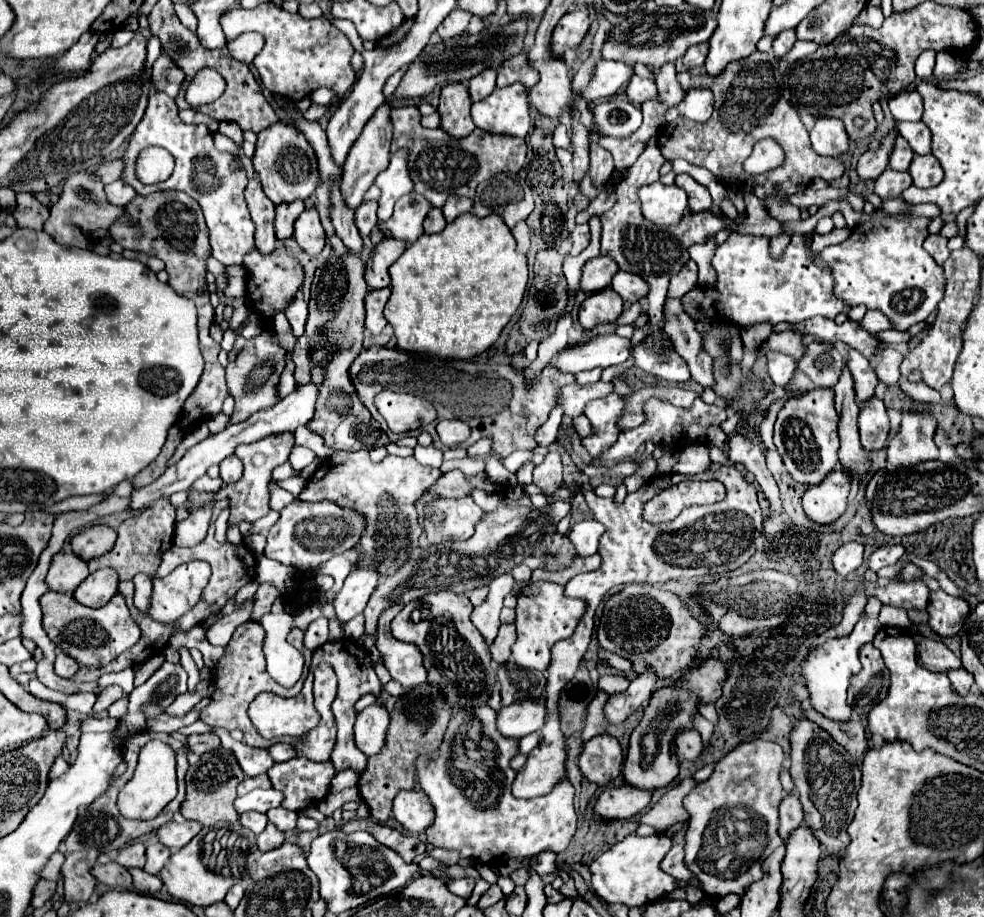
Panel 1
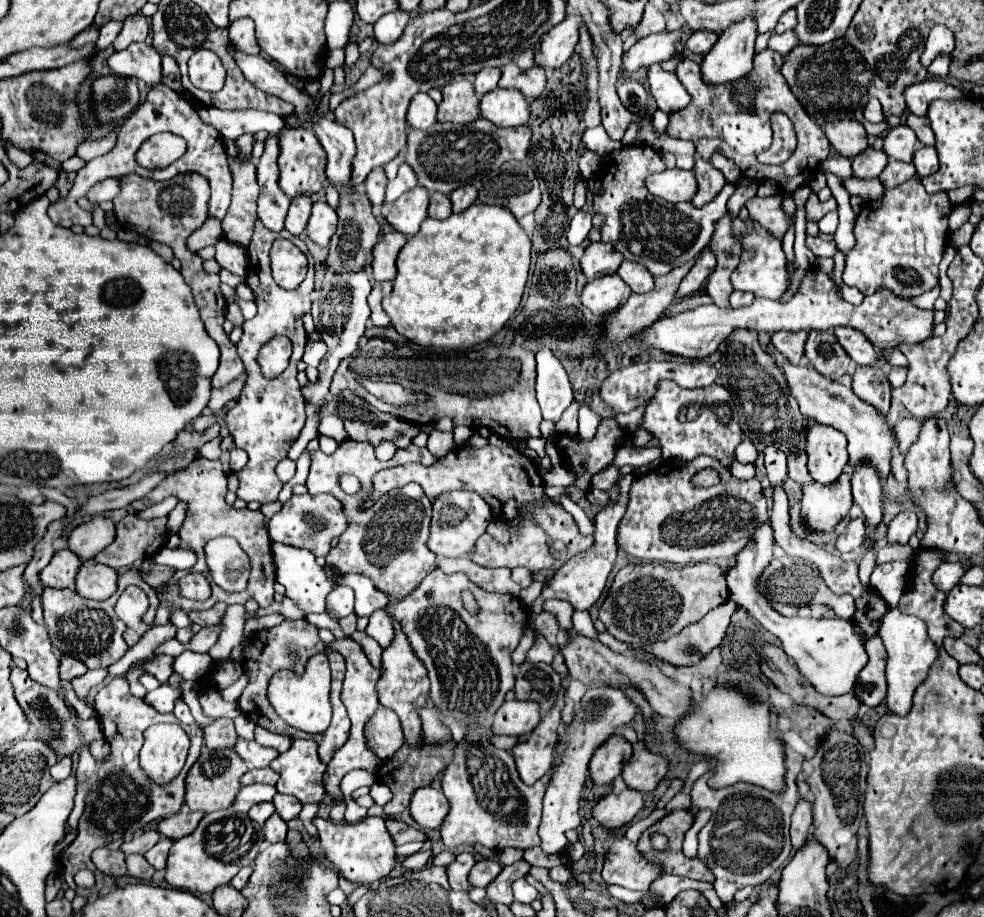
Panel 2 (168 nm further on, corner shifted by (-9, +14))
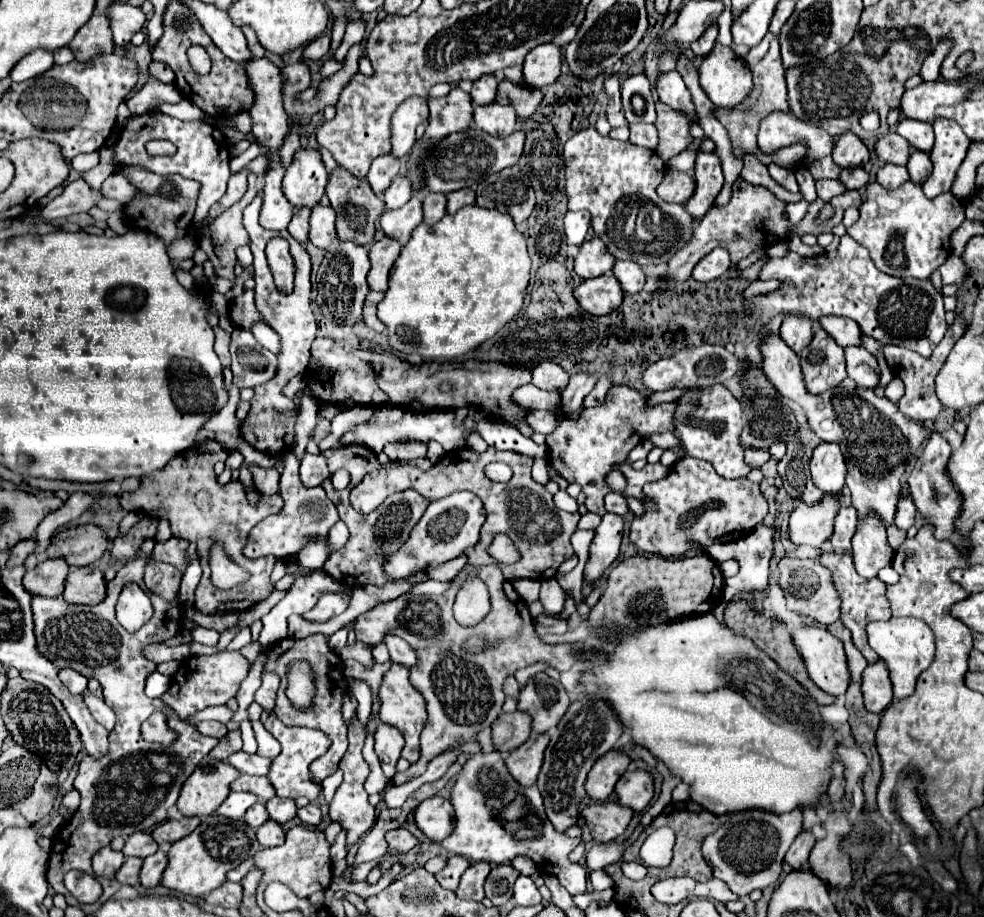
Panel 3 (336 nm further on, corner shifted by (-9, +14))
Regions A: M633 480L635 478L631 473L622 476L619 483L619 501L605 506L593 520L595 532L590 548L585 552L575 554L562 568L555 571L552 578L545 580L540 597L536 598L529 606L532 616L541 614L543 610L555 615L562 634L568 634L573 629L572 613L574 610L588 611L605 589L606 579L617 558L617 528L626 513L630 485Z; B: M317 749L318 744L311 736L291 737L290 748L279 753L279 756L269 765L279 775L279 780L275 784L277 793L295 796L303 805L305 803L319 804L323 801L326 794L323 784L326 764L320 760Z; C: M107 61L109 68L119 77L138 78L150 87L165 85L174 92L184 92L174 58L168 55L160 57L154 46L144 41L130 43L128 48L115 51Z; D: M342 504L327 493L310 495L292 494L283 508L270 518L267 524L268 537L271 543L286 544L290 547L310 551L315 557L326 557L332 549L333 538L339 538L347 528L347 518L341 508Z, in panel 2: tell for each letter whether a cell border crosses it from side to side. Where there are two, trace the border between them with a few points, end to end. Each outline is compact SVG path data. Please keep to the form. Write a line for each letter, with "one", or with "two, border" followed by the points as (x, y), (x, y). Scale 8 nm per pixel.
A: two, border (543, 609), (541, 605), (549, 598), (565, 599), (574, 609)
B: one
C: two, border (161, 57), (160, 71), (163, 84)
D: one

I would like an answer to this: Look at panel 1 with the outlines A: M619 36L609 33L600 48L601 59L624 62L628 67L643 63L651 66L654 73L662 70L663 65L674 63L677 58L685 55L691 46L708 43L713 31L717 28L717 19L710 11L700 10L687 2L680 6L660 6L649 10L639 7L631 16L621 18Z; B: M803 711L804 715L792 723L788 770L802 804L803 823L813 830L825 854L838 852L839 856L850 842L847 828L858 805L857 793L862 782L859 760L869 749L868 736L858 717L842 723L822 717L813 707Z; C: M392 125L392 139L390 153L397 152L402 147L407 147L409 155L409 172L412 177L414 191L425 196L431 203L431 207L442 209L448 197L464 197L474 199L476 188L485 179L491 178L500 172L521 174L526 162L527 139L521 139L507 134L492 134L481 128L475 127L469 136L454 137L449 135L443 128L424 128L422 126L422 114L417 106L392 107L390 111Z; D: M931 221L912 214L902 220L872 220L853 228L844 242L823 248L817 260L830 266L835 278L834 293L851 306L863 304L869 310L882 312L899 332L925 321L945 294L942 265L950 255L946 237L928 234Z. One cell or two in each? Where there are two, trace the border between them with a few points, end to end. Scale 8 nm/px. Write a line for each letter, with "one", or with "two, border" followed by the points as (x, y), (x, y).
A: one
B: two, border (804, 714), (812, 721), (818, 723), (852, 757), (858, 760)
C: one
D: two, border (928, 234), (921, 245), (941, 265)

